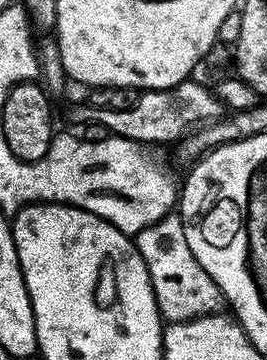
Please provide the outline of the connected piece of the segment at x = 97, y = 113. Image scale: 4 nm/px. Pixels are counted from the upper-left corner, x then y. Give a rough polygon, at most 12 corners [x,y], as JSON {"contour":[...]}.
{"contour":[[195,77],[147,89],[133,109],[86,102],[75,123],[134,143],[178,144],[225,108]]}

